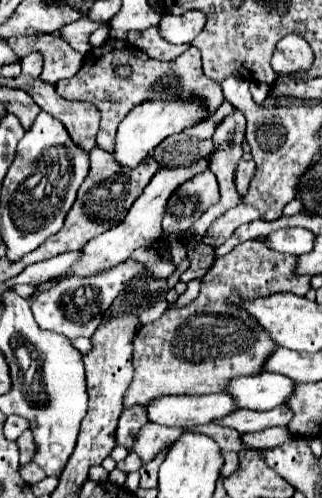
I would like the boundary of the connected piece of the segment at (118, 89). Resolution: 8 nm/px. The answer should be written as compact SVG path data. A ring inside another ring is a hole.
M109 38L99 48L91 48L85 54L85 64L81 66L81 70L71 80L61 80L55 88L57 94L63 96L65 100L87 100L99 108L101 128L97 134L97 146L109 152L115 150L117 124L127 116L129 110L141 104L141 100L167 98L167 96L203 96L211 112L215 112L215 108L223 102L221 86L215 84L211 78L207 78L201 70L201 54L195 46L189 46L189 50L185 50L179 58L171 62L159 62L149 58L145 52L131 46L129 42L113 38ZM119 64L129 64L133 68L133 74L129 78L119 78L115 74L115 68Z

